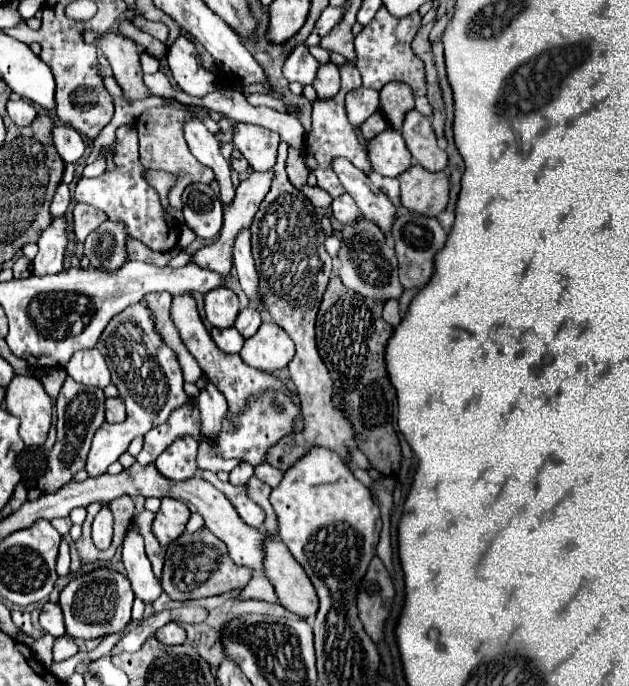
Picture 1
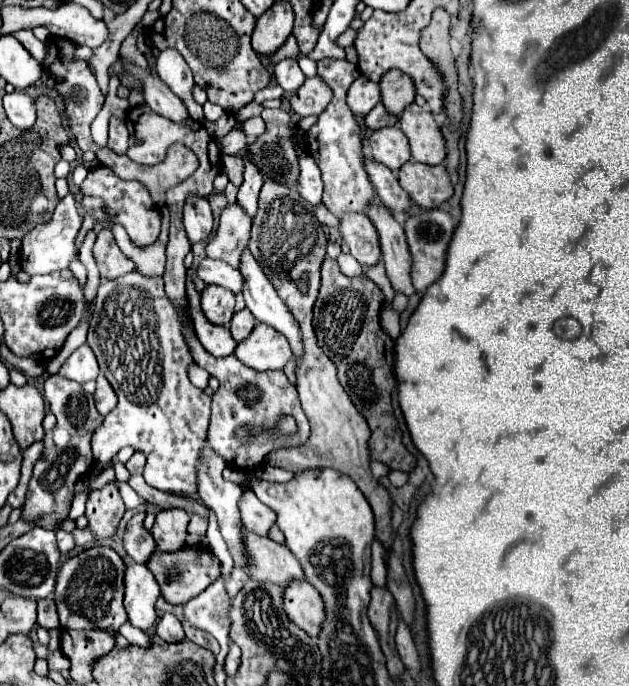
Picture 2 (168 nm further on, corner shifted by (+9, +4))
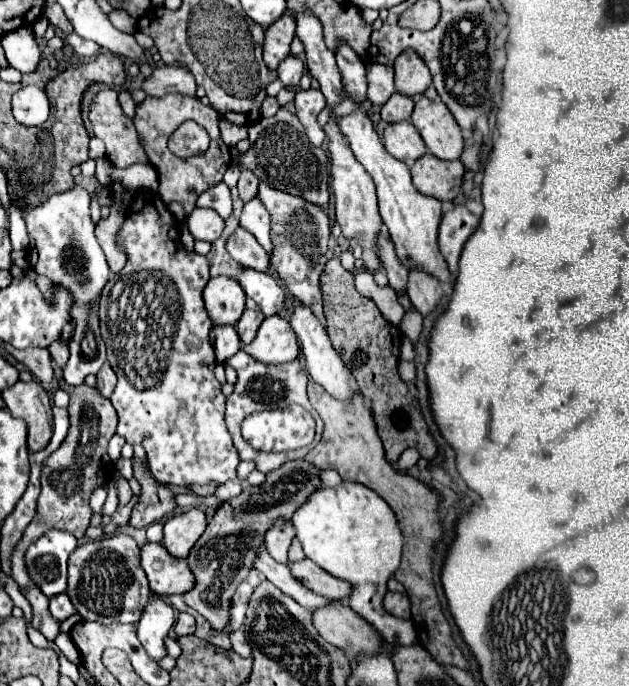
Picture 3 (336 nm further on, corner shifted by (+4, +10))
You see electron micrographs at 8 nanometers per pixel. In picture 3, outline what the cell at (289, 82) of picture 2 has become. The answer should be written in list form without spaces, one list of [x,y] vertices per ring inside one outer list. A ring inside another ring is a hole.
[[[287,56],[287,58],[279,64],[277,74],[279,74],[279,80],[281,80],[285,86],[299,86],[301,76],[305,74],[305,64],[303,64],[297,56]]]

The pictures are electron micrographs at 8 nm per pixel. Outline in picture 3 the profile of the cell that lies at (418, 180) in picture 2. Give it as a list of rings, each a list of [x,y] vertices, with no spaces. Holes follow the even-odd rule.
[[[423,154],[411,166],[411,178],[415,188],[421,194],[433,196],[441,202],[451,202],[459,196],[463,172],[465,168],[459,160],[447,162],[431,154]]]

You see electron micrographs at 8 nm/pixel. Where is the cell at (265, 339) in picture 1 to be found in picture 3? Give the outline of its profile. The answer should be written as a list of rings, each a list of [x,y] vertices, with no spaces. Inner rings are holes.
[[[269,316],[259,326],[255,340],[243,346],[243,350],[259,362],[283,364],[297,358],[299,344],[285,320],[279,320],[279,316]]]

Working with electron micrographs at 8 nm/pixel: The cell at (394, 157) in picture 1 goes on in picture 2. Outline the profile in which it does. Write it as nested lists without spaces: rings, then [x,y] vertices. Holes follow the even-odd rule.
[[[396,126],[376,130],[370,136],[370,146],[372,146],[374,160],[388,166],[390,170],[398,170],[412,156],[406,136]]]

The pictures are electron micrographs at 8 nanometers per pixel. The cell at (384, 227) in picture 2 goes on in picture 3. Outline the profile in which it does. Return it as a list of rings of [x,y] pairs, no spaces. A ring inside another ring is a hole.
[[[409,268],[409,282],[407,282],[407,296],[411,300],[411,304],[423,314],[427,316],[441,300],[441,286],[439,282],[429,276],[427,272],[419,270],[419,268]]]

